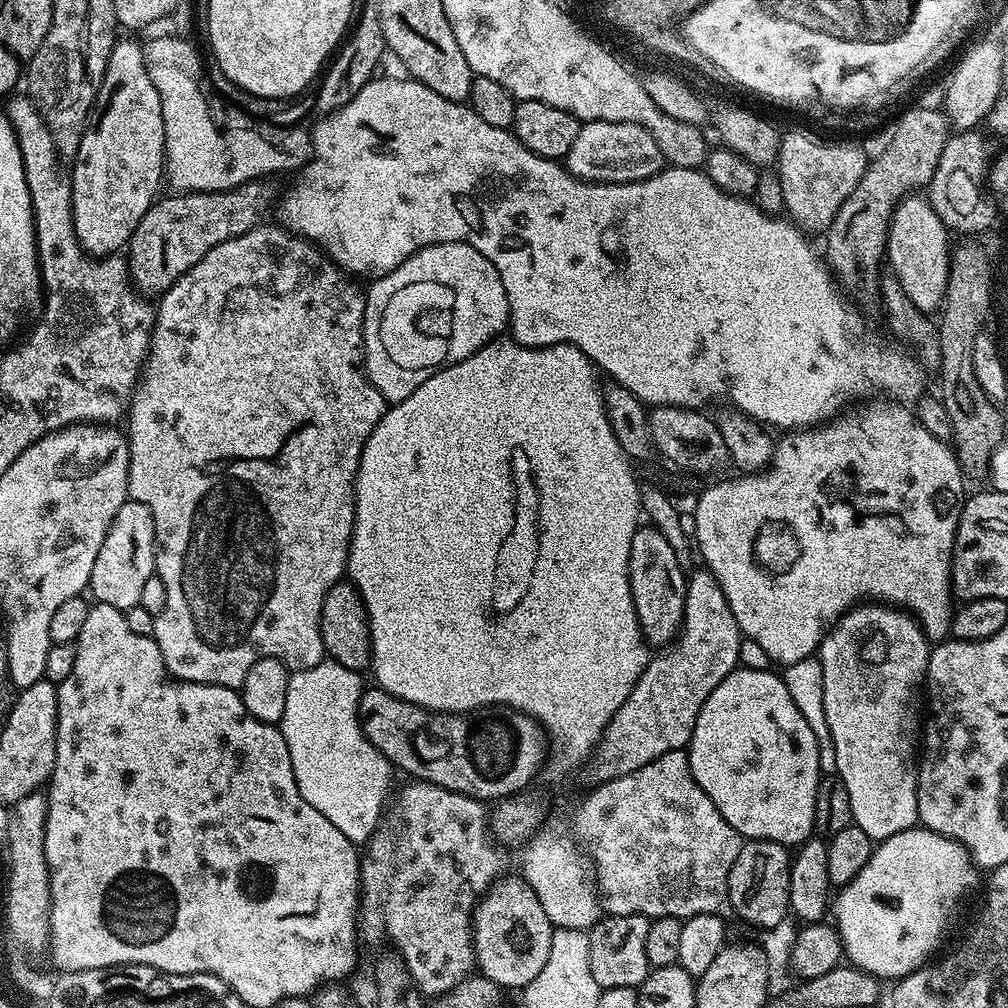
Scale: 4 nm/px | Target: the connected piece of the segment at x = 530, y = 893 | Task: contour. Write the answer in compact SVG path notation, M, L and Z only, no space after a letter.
M505 874L489 886L472 914L472 945L476 951L475 967L479 975L490 978L490 982L499 984L501 989L516 988L523 990L542 971L550 956L551 934L554 925L546 918L546 910L542 910L542 902L538 902L538 894L526 881L523 875Z

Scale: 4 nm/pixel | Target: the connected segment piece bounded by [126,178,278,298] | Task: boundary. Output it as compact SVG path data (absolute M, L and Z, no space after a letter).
M264 178L225 192L172 195L176 196L157 199L150 210L142 214L142 222L138 222L126 249L128 274L135 291L148 298L167 292L174 282L178 282L178 278L182 278L182 274L186 274L186 270L190 270L190 266L210 254L214 246L229 238L238 238L251 228L260 227L269 219L268 211L271 208L273 211L278 200L275 186Z

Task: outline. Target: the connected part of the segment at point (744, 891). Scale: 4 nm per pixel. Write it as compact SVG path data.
M748 840L730 866L727 903L757 930L778 925L790 916L790 870L792 856L785 845L769 840Z

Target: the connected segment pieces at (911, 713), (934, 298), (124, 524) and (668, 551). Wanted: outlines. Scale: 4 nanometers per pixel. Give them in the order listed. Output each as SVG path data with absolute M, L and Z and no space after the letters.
M861 602L848 609L824 636L818 649L818 659L822 666L822 686L826 702L826 726L830 726L830 738L834 742L834 758L836 759L835 775L846 786L846 794L850 794L850 810L852 823L857 824L874 842L898 838L902 830L917 827L920 815L916 805L916 773L918 771L918 741L922 736L922 696L912 692L925 683L928 675L928 653L930 641L924 635L924 629L916 621L916 617L883 602Z
M909 194L900 201L900 205L892 210L892 221L888 227L888 247L886 249L887 267L896 275L898 282L902 282L902 290L906 290L906 298L918 306L926 314L937 311L944 303L946 286L948 285L948 265L950 263L950 229L944 225L942 218L934 214L930 202L923 195Z
M131 498L114 514L110 522L110 530L102 542L102 550L98 550L98 558L94 558L94 570L90 574L88 588L92 592L93 601L114 606L125 613L140 602L146 578L154 575L156 570L156 531L154 518L142 502Z
M641 526L630 542L630 590L634 598L640 629L652 646L667 646L675 640L684 621L686 568L679 564L673 547L653 526Z

